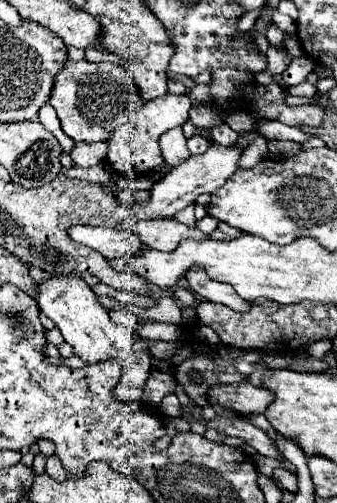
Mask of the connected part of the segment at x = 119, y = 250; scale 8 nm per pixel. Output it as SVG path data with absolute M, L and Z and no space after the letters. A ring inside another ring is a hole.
M73 225L69 237L81 245L87 245L99 251L105 259L113 257L135 257L141 249L141 239L125 229L107 229L107 227L91 227L91 225Z

